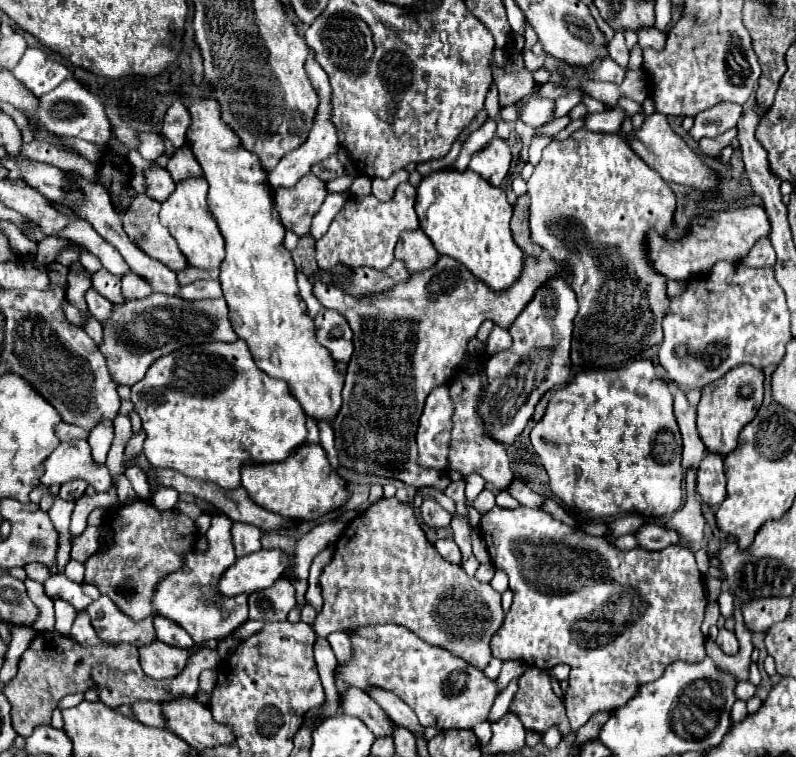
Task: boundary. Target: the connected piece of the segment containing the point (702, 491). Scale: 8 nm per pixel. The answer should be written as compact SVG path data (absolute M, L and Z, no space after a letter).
M706 453L700 461L696 491L706 505L720 505L726 497L726 477L724 477L724 459L718 453Z

